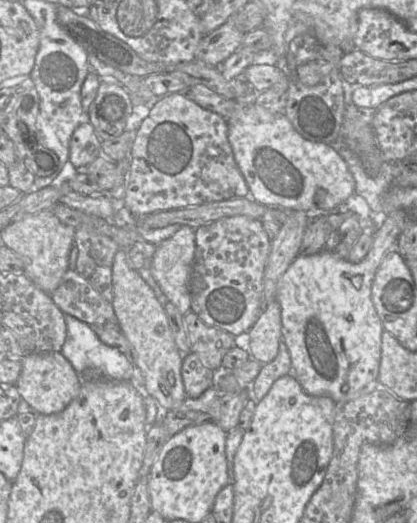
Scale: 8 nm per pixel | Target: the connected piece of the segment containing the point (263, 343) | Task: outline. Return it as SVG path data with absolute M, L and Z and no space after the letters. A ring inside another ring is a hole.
M276 299L268 303L250 328L249 336L248 350L252 359L264 364L276 357L282 338L281 308Z

